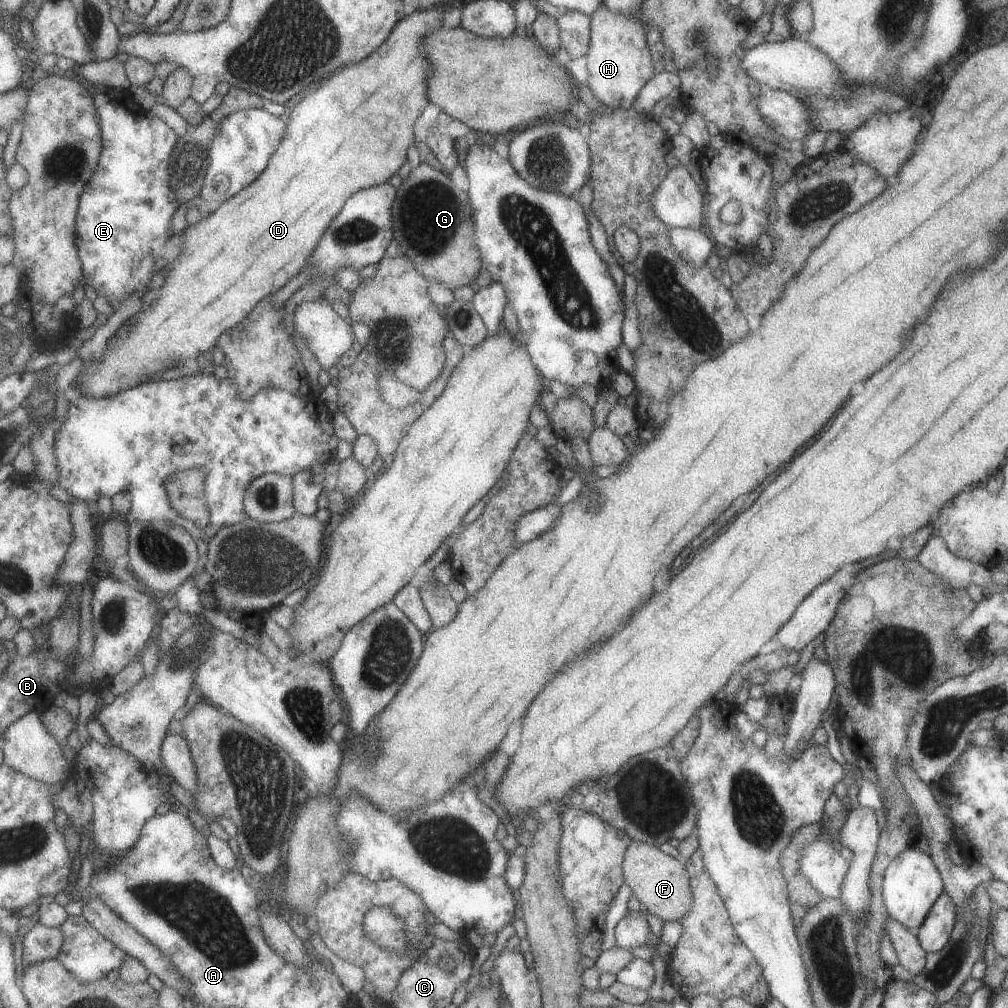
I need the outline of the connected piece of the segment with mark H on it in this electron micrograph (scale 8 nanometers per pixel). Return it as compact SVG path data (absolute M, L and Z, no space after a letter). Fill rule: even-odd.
M601 5L590 14L590 43L585 56L586 83L597 102L613 109L629 109L643 85L654 75L645 41L645 23Z

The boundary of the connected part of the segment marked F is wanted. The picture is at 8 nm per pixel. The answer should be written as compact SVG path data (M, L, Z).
M632 840L622 862L622 877L633 896L644 906L645 912L654 914L662 922L678 921L690 909L692 894L686 868L659 847Z

